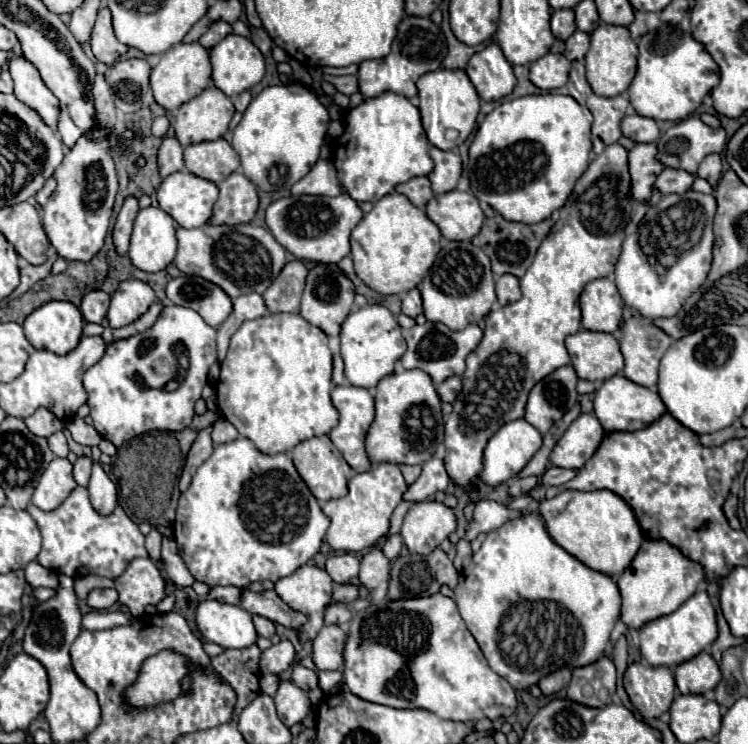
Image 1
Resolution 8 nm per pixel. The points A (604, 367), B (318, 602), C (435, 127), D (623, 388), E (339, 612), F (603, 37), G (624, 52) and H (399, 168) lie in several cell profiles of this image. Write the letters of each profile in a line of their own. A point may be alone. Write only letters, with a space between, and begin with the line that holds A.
A
B
C
D
E
F G
H

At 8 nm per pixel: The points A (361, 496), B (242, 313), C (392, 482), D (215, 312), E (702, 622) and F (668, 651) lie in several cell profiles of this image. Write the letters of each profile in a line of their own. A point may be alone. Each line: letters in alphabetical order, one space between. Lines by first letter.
A C
B
D
E F

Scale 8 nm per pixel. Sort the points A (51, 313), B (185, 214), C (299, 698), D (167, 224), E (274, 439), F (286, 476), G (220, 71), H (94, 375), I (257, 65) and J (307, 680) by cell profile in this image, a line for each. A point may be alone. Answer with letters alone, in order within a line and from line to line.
A
B
C
D
E
F
G I
H
J

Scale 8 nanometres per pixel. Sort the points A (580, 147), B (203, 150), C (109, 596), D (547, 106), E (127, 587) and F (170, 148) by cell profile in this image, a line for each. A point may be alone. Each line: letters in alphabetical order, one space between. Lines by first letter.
A D
B
C
E
F

